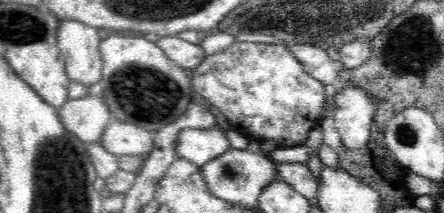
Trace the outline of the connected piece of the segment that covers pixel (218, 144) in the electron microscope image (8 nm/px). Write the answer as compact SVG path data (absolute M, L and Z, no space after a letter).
M220 127L208 130L203 128L183 129L183 131L179 131L175 151L178 157L202 166L225 153L229 147L229 140L225 136L225 131Z

